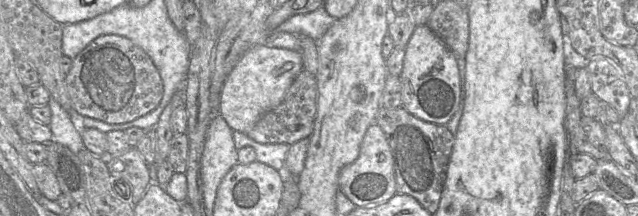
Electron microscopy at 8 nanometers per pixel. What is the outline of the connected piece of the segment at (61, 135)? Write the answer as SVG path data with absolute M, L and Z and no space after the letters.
M53 98L49 100L48 106L51 110L51 121L48 126L52 131L52 141L78 154L85 148L81 136L82 130L78 125L78 117L80 114L74 110L65 110Z

